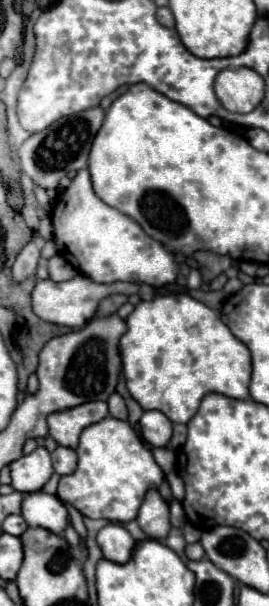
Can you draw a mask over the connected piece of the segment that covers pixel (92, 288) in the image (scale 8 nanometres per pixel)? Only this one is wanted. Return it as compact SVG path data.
M76 276L66 282L52 282L50 278L46 280L36 280L36 286L32 290L32 310L36 316L40 316L44 322L68 326L68 328L80 328L84 326L96 312L100 300L104 300L110 294L136 294L140 290L138 284L130 282L112 282L112 284L98 284L88 276Z

